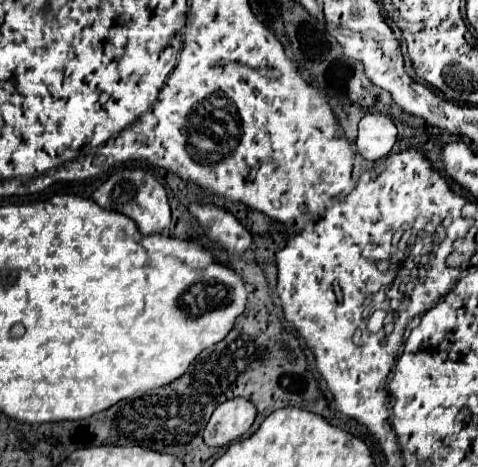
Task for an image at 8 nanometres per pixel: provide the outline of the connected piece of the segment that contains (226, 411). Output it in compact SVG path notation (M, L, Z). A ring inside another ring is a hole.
M233 398L215 408L207 428L205 428L205 444L207 446L225 446L233 440L241 438L255 420L255 406L251 400Z

